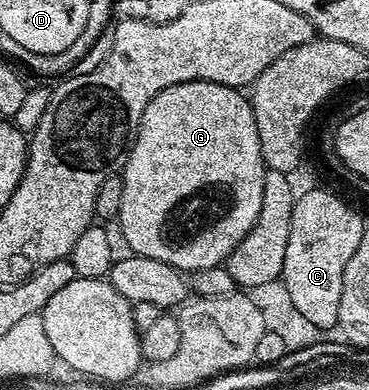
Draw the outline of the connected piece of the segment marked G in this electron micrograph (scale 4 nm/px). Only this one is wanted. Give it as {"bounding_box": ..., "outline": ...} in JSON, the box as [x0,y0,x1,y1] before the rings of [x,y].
{"bounding_box":[119,80,267,274],"outline":[[[192,80],[171,86],[155,98],[143,110],[141,125],[137,131],[137,139],[132,148],[129,149],[129,156],[125,160],[125,167],[121,181],[123,182],[123,206],[119,217],[121,224],[121,236],[130,253],[147,258],[159,258],[159,262],[167,262],[175,266],[183,274],[202,272],[208,268],[219,268],[228,260],[231,250],[243,242],[243,238],[251,229],[256,226],[257,219],[261,217],[263,206],[263,182],[267,167],[263,154],[260,152],[259,130],[256,129],[255,114],[250,104],[250,97],[244,91],[232,88],[231,86],[219,86],[219,82],[207,82],[206,80]]]}

